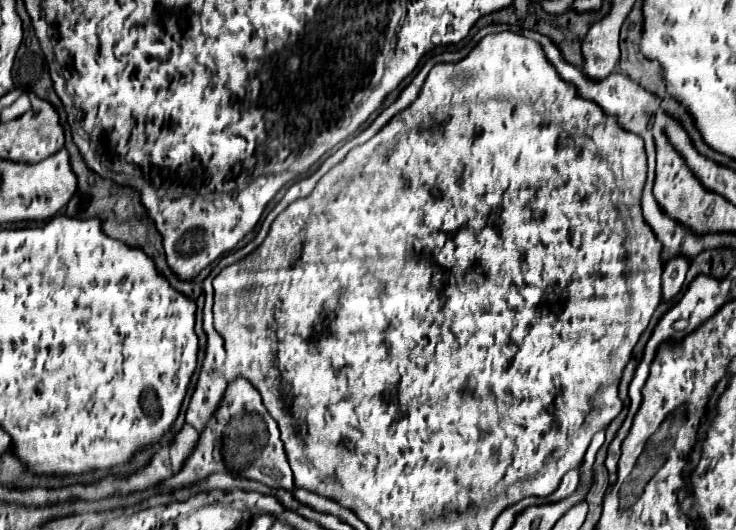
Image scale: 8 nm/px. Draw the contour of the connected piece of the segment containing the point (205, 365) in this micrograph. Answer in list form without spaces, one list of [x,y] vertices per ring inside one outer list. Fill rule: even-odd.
[[[204,357],[202,361],[196,389],[186,409],[186,423],[192,425],[196,431],[202,431],[206,427],[228,385],[222,375],[210,369],[210,363],[224,363],[224,357]]]

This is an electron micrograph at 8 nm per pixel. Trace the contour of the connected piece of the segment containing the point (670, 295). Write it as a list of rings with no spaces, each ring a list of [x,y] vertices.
[[[674,257],[664,265],[664,273],[662,273],[662,299],[664,301],[672,301],[678,295],[686,279],[686,271],[688,271],[688,261],[684,257]]]

